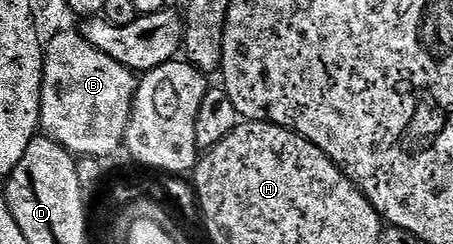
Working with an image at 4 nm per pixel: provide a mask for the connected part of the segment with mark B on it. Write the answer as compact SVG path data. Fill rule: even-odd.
M76 30L59 33L44 44L40 130L75 157L103 157L122 147L132 115L138 76L107 53L99 53Z

